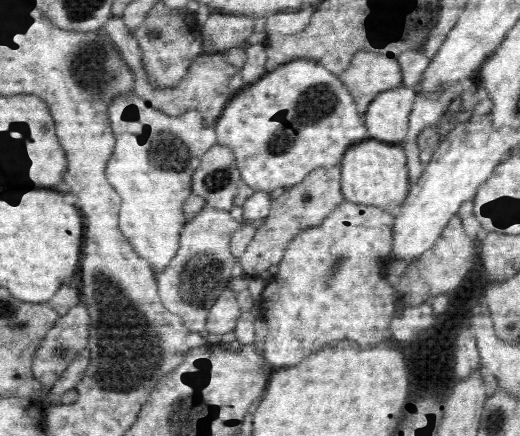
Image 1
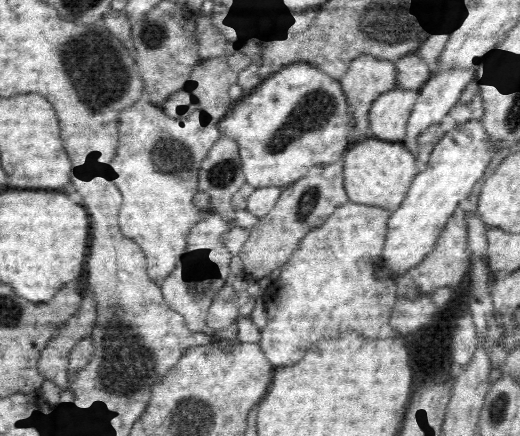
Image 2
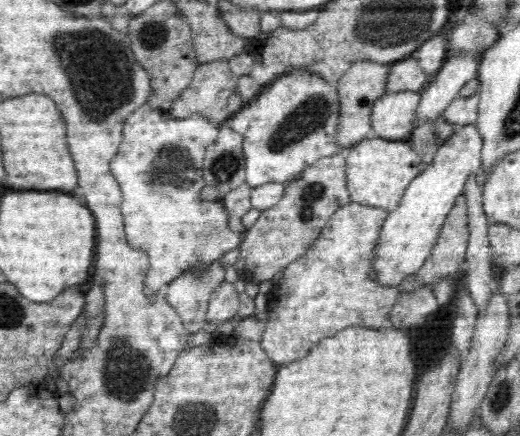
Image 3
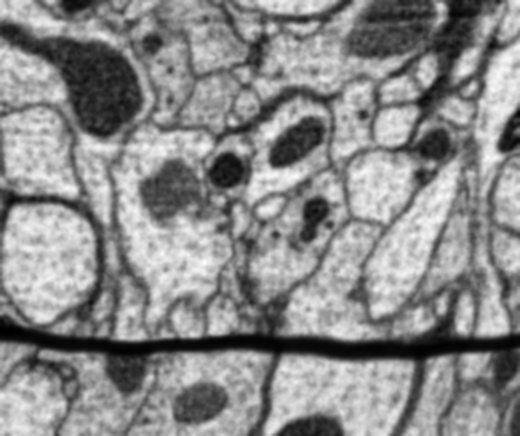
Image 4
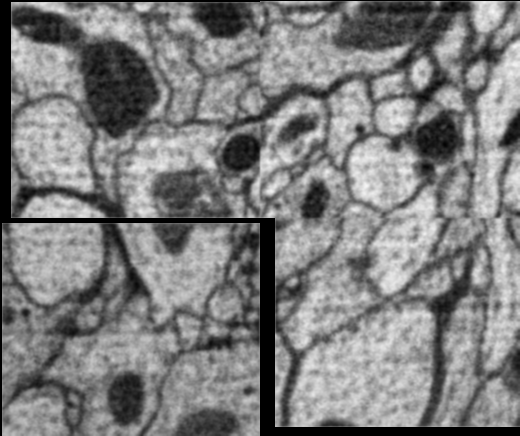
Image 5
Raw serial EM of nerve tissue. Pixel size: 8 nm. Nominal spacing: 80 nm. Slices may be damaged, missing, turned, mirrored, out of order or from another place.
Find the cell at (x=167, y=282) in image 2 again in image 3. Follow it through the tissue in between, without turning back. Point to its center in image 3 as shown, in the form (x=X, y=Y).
(x=191, y=297)

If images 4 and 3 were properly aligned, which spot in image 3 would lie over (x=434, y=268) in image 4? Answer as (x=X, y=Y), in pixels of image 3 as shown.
(x=435, y=251)

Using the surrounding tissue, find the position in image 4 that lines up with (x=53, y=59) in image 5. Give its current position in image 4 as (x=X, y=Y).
(x=42, y=71)

